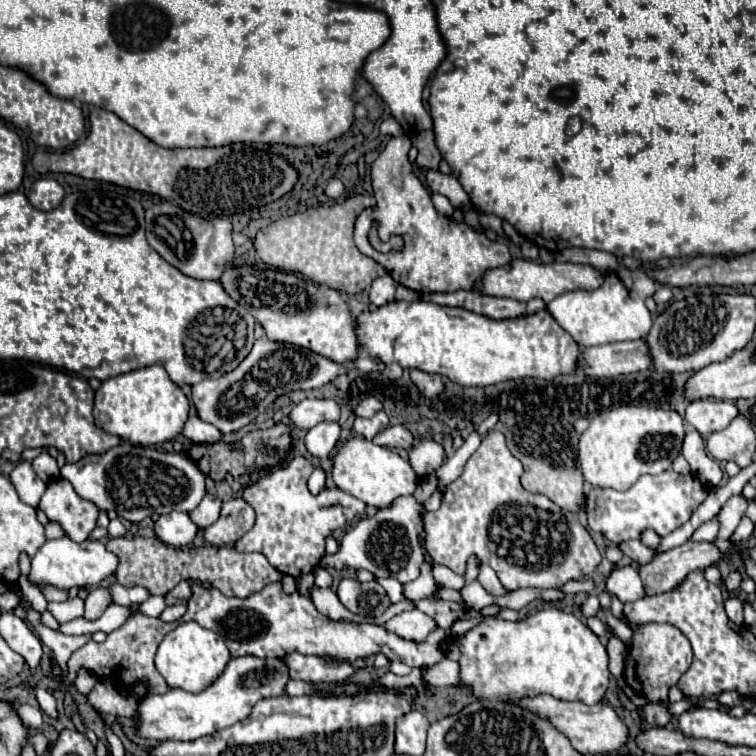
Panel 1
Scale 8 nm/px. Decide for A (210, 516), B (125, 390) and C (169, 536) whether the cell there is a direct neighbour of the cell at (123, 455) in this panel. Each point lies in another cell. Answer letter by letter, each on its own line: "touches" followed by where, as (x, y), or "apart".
A: touches (199, 502)
B: touches (140, 444)
C: touches (175, 510)

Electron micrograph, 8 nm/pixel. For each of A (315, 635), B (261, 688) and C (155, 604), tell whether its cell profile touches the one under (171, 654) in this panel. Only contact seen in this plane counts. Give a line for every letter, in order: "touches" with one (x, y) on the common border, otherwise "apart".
A: touches (214, 632)
B: touches (205, 686)
C: apart

